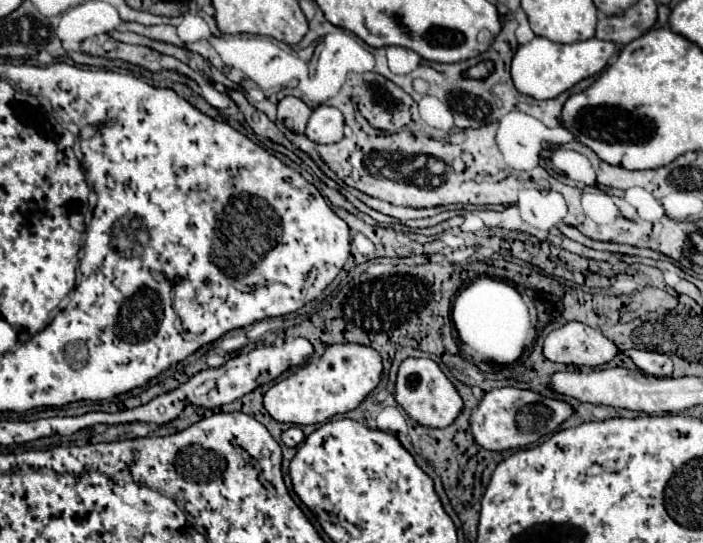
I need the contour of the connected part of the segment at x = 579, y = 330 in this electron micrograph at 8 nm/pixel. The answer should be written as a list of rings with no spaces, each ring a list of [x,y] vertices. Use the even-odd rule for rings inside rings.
[[[567,322],[545,338],[543,354],[551,362],[595,368],[607,364],[617,348],[599,330],[581,322]]]

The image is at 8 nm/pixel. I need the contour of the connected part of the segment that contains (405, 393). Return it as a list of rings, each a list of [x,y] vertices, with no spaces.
[[[407,358],[399,366],[397,374],[397,394],[395,400],[403,410],[423,426],[429,428],[445,428],[455,422],[455,418],[463,412],[463,398],[453,386],[453,382],[445,376],[437,362],[431,358]]]

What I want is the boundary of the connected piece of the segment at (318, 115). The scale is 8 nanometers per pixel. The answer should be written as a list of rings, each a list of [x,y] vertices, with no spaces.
[[[317,106],[307,122],[307,138],[317,144],[333,144],[343,138],[343,114],[333,106]]]

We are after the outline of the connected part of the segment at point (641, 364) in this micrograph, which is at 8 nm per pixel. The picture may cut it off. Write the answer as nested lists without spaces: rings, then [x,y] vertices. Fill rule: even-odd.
[[[635,350],[635,364],[641,372],[651,376],[671,376],[673,372],[671,358],[651,350]]]

